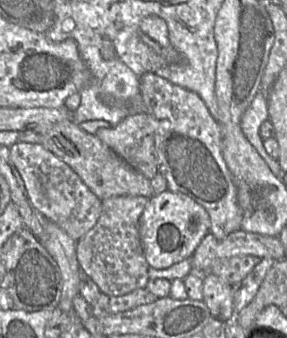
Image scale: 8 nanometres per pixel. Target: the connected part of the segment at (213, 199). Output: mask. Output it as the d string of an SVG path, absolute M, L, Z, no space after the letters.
M153 72L140 76L140 94L145 111L158 123L155 155L158 172L167 181L167 190L184 193L200 204L210 217L210 233L217 239L240 230L242 210L236 185L222 155L222 128L204 101L195 92Z

